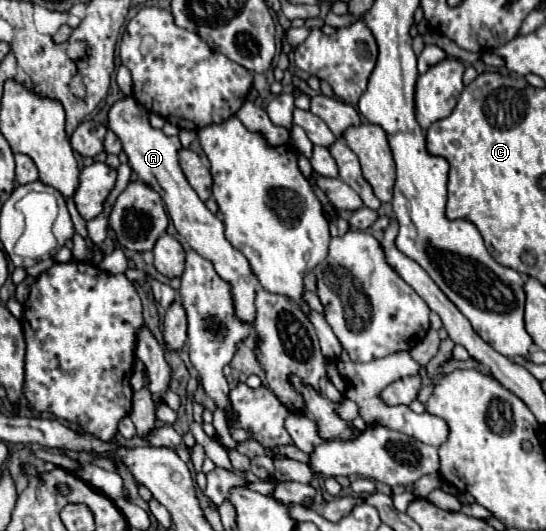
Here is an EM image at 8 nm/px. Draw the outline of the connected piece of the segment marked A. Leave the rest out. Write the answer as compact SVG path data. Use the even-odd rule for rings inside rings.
M132 95L122 97L120 101L116 101L110 107L110 111L108 111L108 129L114 131L116 137L120 139L120 143L122 143L126 155L128 155L130 167L138 173L138 177L160 193L162 201L166 203L166 211L168 211L170 219L174 221L176 231L186 241L186 245L192 247L194 251L198 251L204 259L212 261L216 273L232 285L236 315L242 321L254 323L254 317L256 317L254 287L256 287L258 279L254 277L254 273L248 265L248 259L240 251L236 251L228 243L228 239L224 237L222 221L214 213L208 211L208 207L200 201L200 197L196 197L196 191L188 185L188 179L184 177L184 173L180 169L180 163L178 163L178 151L182 149L178 135L168 137L160 129L154 129L148 121L148 111Z

